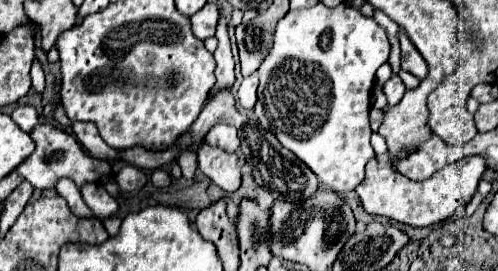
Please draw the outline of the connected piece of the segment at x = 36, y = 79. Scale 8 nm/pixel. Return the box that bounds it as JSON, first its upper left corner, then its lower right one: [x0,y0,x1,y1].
[30,59,45,94]

